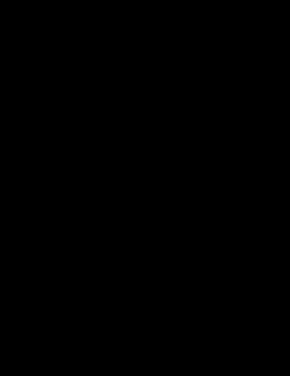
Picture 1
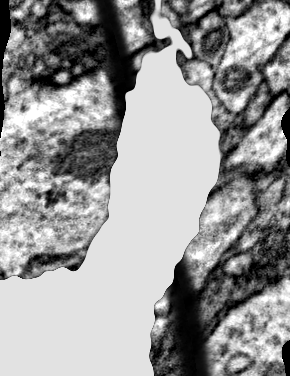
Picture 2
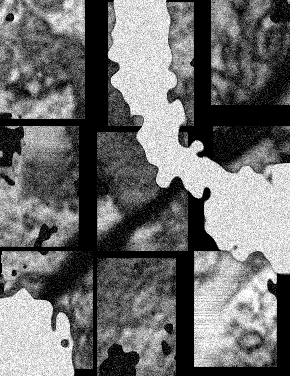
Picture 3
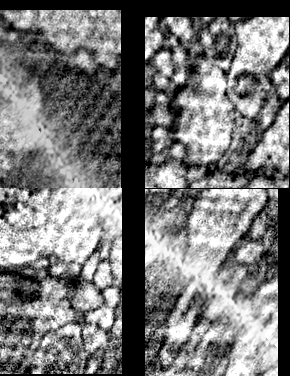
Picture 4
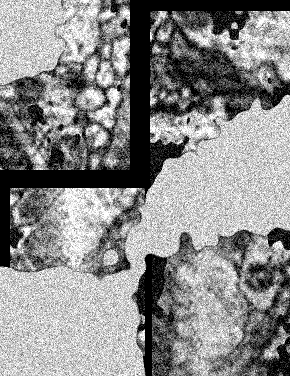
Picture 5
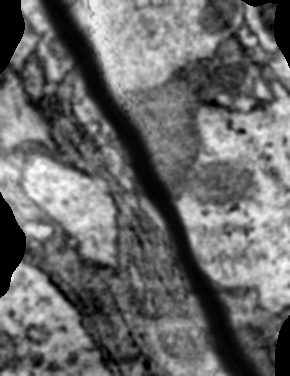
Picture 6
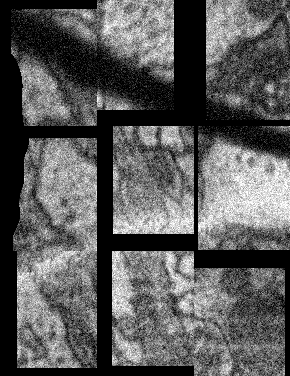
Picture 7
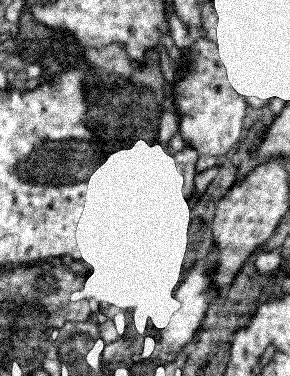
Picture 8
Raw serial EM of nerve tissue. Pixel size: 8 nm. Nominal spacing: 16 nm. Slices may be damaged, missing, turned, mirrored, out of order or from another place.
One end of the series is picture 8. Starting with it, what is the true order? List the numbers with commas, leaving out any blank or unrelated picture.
8, 7, 5, 4, 2, 3, 6

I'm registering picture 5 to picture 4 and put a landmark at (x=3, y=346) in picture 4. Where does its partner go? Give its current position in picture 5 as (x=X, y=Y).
(x=5, y=145)

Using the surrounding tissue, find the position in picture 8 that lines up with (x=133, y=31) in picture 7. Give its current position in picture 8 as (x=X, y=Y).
(x=132, y=4)

